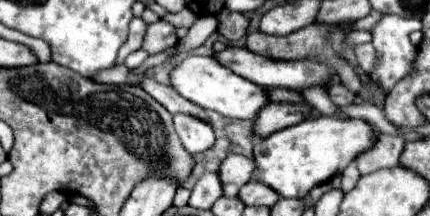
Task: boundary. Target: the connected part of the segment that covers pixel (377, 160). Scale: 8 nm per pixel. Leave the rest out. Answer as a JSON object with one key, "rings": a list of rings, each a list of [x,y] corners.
{"rings":[[[380,133],[376,145],[358,157],[358,171],[364,175],[384,167],[396,167],[402,149],[404,149],[402,137]]]}

